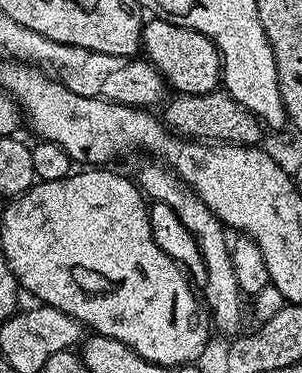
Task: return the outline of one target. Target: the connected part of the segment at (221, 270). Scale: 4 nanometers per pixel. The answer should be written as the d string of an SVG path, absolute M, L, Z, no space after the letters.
M150 160L147 166L139 168L136 185L147 199L153 200L155 198L156 201L163 202L178 217L179 224L188 233L194 234L199 248L202 249L202 262L206 265L204 302L208 307L208 313L213 325L217 329L219 326L224 333L230 334L229 336L237 335L243 329L241 326L244 295L237 286L236 275L230 259L231 243L228 238L226 242L227 231L224 229L222 222L190 191L190 187L169 166L157 160Z

